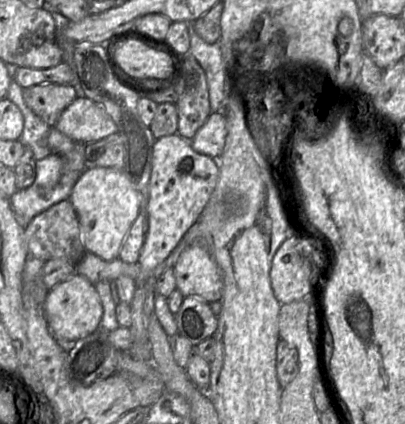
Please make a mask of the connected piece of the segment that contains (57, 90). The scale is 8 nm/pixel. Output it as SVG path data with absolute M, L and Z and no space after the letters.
M39 84L23 89L27 106L49 127L54 127L62 112L76 99L72 85Z

